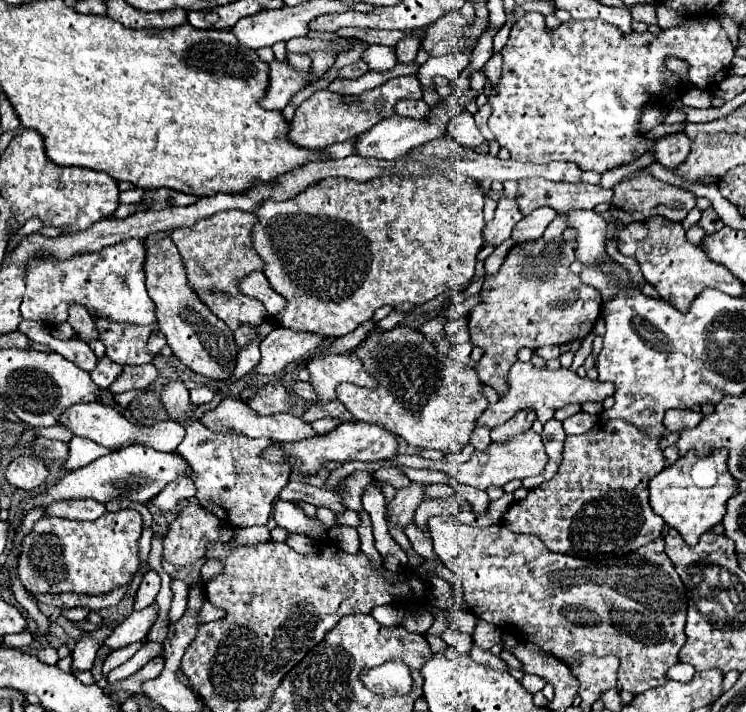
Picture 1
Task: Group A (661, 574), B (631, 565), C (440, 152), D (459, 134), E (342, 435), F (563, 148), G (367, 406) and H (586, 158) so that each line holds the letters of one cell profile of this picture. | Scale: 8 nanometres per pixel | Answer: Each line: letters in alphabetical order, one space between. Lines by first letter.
A B
C
D
E
F H
G

